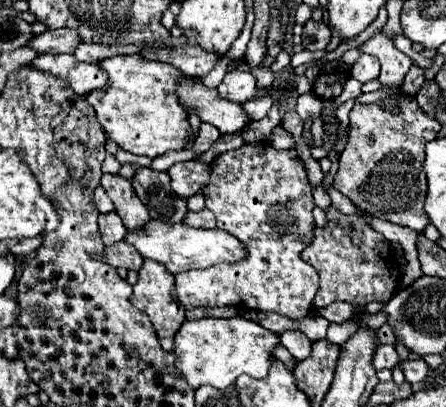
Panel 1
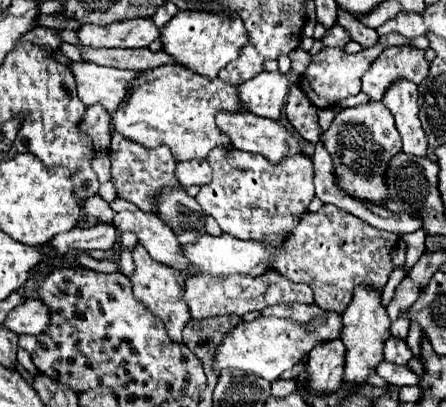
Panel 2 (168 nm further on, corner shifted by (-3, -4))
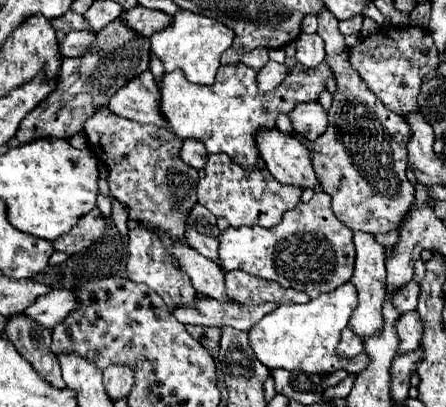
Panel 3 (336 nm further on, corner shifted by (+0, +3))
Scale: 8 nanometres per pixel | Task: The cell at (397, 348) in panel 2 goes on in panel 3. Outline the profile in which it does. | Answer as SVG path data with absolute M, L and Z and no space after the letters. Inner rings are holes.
M416 311L400 315L396 321L396 333L400 337L400 343L396 347L398 353L410 353L412 349L418 349L420 335L422 335L422 321Z

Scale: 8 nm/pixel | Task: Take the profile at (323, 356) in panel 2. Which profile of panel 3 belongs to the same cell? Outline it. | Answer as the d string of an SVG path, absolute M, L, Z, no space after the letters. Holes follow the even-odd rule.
M346 327L344 333L342 333L342 339L340 339L338 347L336 347L336 353L338 353L340 357L356 357L362 349L364 349L362 341Z

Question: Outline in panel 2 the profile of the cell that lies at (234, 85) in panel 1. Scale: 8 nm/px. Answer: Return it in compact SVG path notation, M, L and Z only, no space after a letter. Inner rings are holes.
M261 72L253 80L239 86L239 98L249 112L279 120L285 102L285 86L289 90L287 76L281 72Z

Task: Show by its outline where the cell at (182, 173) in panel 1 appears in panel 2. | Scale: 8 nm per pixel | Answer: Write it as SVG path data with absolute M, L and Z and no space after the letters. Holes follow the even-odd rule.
M185 160L185 162L177 162L175 174L179 176L179 182L181 182L183 188L203 186L203 184L211 182L211 166L207 164L207 160Z

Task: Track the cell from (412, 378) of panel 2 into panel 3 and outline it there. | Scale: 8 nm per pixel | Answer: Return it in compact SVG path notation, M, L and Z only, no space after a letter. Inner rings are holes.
M348 281L332 293L324 293L308 303L280 305L272 313L266 313L250 331L248 341L258 357L268 369L288 369L304 373L334 373L344 369L348 373L360 373L368 367L368 355L363 351L354 359L342 359L336 355L336 345L340 341L340 331L348 325L352 311L356 309L356 289Z

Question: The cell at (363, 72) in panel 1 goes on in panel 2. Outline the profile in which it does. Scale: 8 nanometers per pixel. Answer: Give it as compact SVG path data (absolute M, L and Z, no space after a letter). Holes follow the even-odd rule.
M391 46L385 48L379 58L373 60L371 68L363 74L363 92L381 102L383 94L397 80L409 80L421 84L427 78L429 62L425 60L425 52L415 46Z

